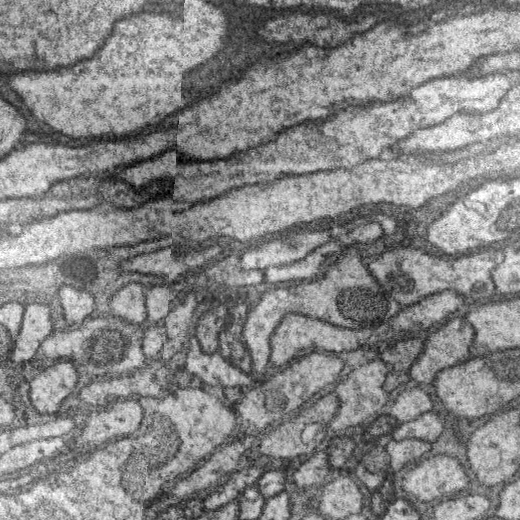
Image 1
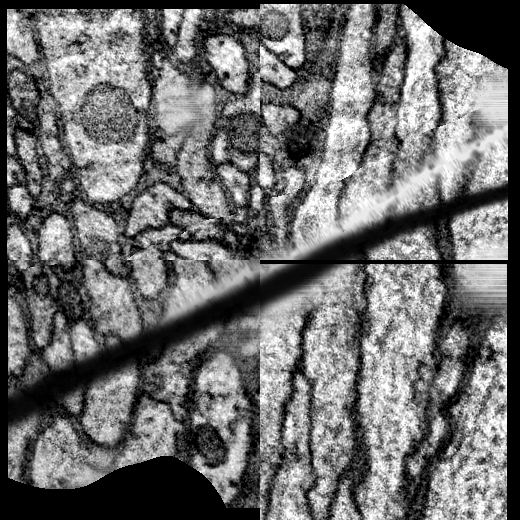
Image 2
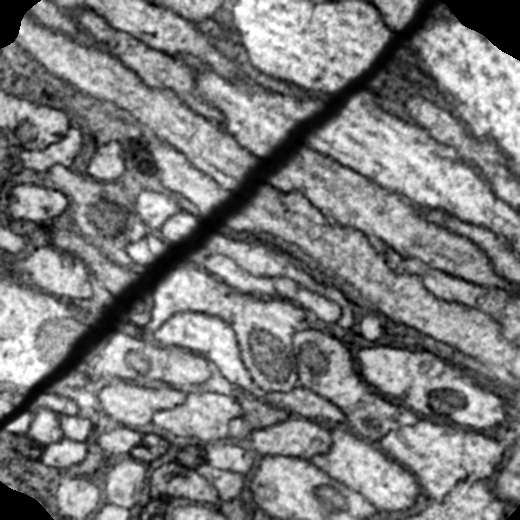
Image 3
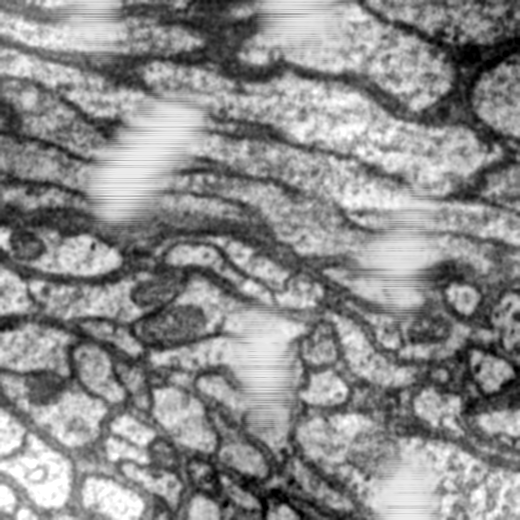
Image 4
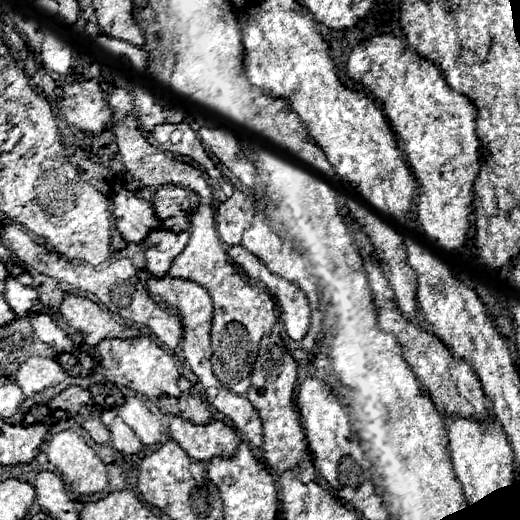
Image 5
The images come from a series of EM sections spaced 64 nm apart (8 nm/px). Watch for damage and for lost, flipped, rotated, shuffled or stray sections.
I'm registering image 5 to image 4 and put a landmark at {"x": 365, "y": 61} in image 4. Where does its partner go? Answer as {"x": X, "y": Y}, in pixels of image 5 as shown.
{"x": 407, "y": 111}

